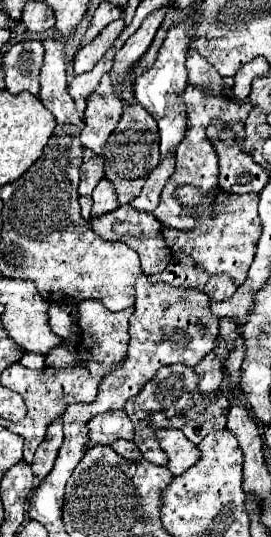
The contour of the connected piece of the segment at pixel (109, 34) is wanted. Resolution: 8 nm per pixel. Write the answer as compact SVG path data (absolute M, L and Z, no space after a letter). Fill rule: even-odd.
M115 20L113 24L105 26L95 38L93 42L89 42L85 48L79 48L77 56L75 56L75 74L83 74L83 72L89 72L97 60L107 52L107 48L113 44L113 40L121 34L123 30L123 20Z

